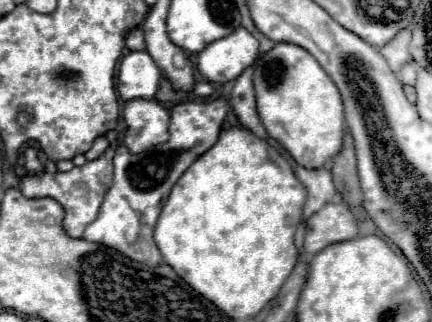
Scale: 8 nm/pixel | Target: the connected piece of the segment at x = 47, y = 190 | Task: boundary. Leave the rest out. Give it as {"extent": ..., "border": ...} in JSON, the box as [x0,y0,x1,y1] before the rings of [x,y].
{"extent":[20,146,114,237],"border":[[[28,146],[24,151],[26,175],[20,177],[20,191],[26,197],[52,197],[52,199],[56,199],[64,207],[64,221],[62,221],[64,231],[70,237],[82,237],[86,225],[92,223],[92,219],[96,219],[100,203],[112,185],[112,157],[114,157],[114,149],[110,147],[98,159],[86,161],[82,167],[74,167],[66,173],[60,173],[60,171],[48,173],[46,167],[40,163],[38,150]]]}

